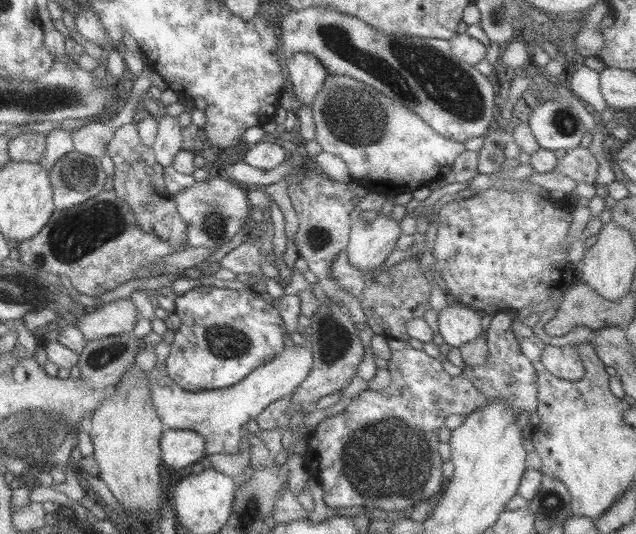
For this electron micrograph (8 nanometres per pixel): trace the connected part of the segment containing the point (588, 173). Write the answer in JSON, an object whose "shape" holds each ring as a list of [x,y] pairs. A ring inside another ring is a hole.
{"shape":[[[577,146],[560,153],[553,169],[574,180],[576,184],[592,184],[596,177],[597,160],[588,147]]]}

